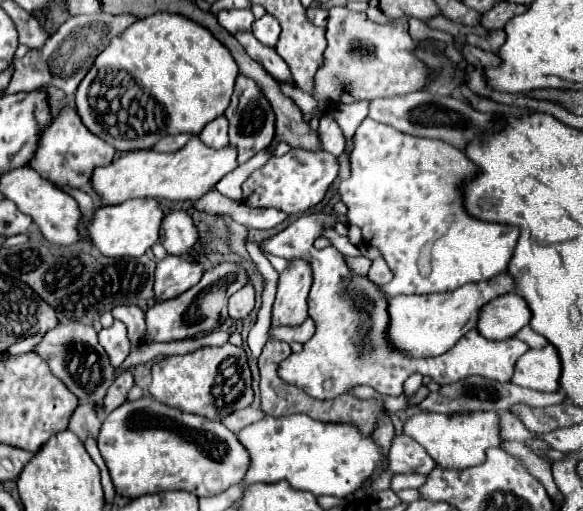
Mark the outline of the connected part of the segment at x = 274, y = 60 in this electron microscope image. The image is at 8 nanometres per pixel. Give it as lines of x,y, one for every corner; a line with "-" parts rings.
240,32
236,34
236,40
240,40
240,44
244,46
246,54
256,60
270,76
274,76
278,82
284,82
284,84
294,84
292,80
292,74
288,70
288,64
276,54
274,48
268,48
264,44
260,44
252,32

